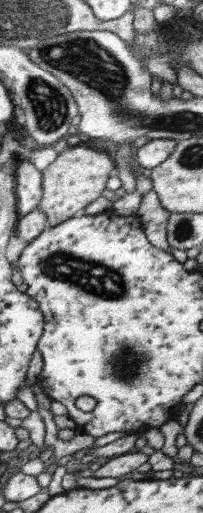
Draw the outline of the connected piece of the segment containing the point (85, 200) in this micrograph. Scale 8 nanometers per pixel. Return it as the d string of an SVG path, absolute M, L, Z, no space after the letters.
M82 144L67 148L55 161L42 171L42 198L39 207L47 215L50 226L56 226L82 211L101 197L106 188L109 173L115 167L110 153L98 149L89 149Z

